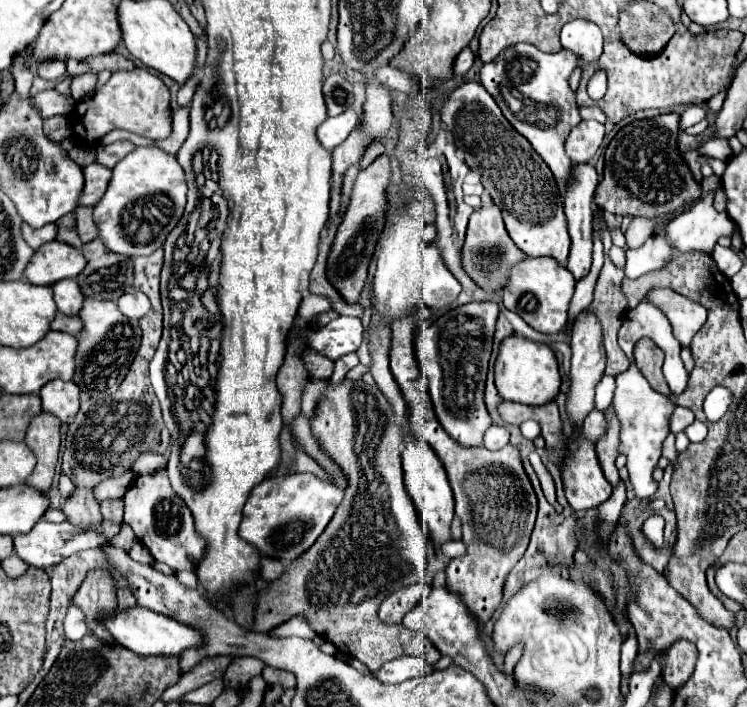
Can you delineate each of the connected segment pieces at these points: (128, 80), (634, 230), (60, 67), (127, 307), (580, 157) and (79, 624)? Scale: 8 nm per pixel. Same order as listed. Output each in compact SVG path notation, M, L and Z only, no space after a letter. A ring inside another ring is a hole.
M147 70L111 74L109 82L91 98L79 102L71 114L73 134L85 142L97 142L109 130L123 128L151 140L163 140L173 132L171 92L163 80Z
M663 216L657 218L633 218L625 232L627 248L635 249L642 246L654 233L655 228L663 226Z
M43 62L43 66L37 68L37 74L39 74L43 80L59 80L59 78L63 78L67 72L65 72L65 64L63 64L63 62Z
M137 288L127 290L127 294L123 294L123 296L117 300L117 306L119 306L119 310L121 310L127 318L133 318L133 320L141 320L141 318L151 310L149 298L147 298L141 290L137 290Z
M583 120L567 136L565 152L573 162L589 162L595 156L597 148L601 146L603 136L605 136L603 124L595 120Z
M69 606L69 612L65 616L65 636L67 640L81 640L83 636L87 634L87 624L85 624L85 618L83 618L83 612L77 608L77 606Z

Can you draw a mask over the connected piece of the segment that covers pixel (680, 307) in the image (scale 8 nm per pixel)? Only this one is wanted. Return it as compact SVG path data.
M667 288L651 290L647 296L669 318L673 326L673 334L681 342L681 346L689 346L691 338L695 336L695 332L703 326L707 318L707 308Z

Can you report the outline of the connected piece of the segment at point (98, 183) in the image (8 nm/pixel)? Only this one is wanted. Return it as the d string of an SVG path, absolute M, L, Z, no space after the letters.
M93 162L83 168L83 174L85 174L85 188L79 198L79 204L81 206L95 206L107 190L107 184L111 180L111 170L99 162Z

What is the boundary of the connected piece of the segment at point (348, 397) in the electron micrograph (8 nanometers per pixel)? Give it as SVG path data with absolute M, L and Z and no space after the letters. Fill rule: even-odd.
M345 380L339 386L327 388L311 428L321 450L339 466L339 470L347 478L343 502L337 506L335 516L317 538L317 542L299 558L295 558L285 568L285 572L277 580L273 580L263 594L259 594L253 630L267 634L287 618L305 614L321 638L333 642L343 656L361 660L371 674L377 674L381 664L385 664L387 660L405 654L421 656L427 664L433 666L441 658L441 654L435 650L435 646L431 646L429 638L407 630L403 624L385 624L377 616L383 598L387 598L397 588L403 588L413 580L431 582L427 576L427 538L423 534L423 526L419 526L419 518L415 518L415 508L411 506L411 498L403 486L401 452L405 442L403 426L397 422L393 406L377 386L365 386L361 380Z

